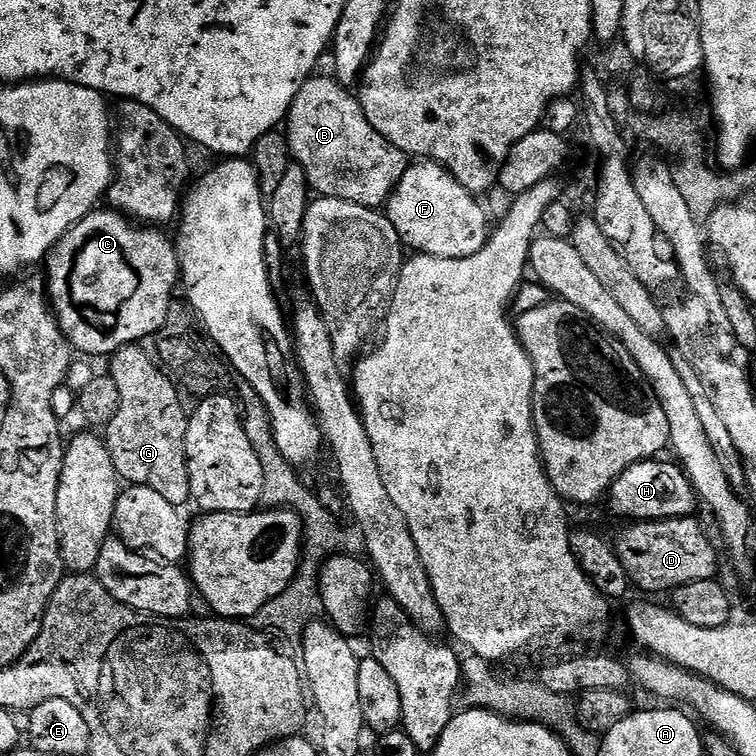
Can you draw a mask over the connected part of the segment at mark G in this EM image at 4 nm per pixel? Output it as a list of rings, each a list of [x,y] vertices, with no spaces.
[[[140,346],[119,348],[110,357],[110,375],[114,386],[118,386],[120,405],[118,414],[114,414],[114,422],[110,422],[106,429],[106,443],[116,475],[125,485],[150,487],[155,493],[162,494],[167,502],[182,506],[192,500],[184,449],[189,413],[180,405],[181,393],[177,385],[142,349]]]

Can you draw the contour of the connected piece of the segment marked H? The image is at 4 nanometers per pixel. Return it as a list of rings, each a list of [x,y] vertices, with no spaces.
[[[664,458],[639,460],[634,466],[622,470],[620,477],[608,489],[606,504],[616,516],[625,516],[628,522],[646,520],[677,520],[692,516],[698,508],[696,491],[692,488],[684,469],[679,463],[667,464]]]

